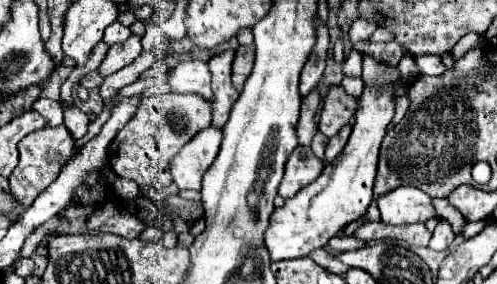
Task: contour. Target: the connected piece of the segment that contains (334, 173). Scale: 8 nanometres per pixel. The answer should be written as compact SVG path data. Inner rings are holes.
M394 81L378 87L364 85L362 97L358 97L358 113L354 117L352 135L342 153L332 163L326 163L322 175L314 183L306 185L306 189L300 189L292 199L286 199L284 207L274 209L264 237L272 261L306 257L310 251L324 247L332 237L340 235L348 223L366 213L368 205L372 203L372 185L376 177L380 143L392 117Z

